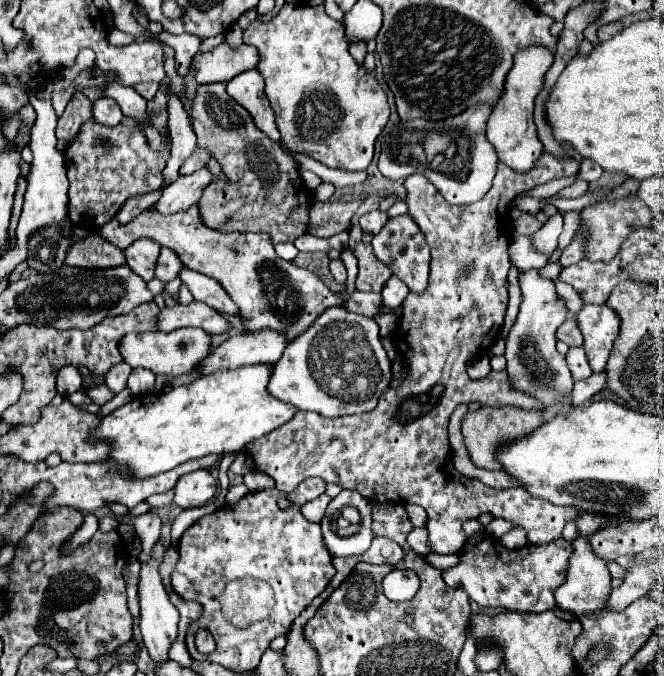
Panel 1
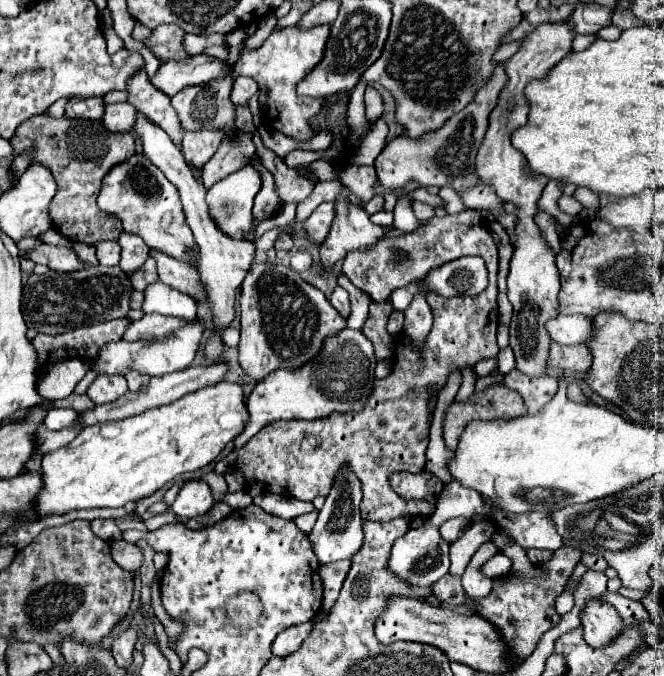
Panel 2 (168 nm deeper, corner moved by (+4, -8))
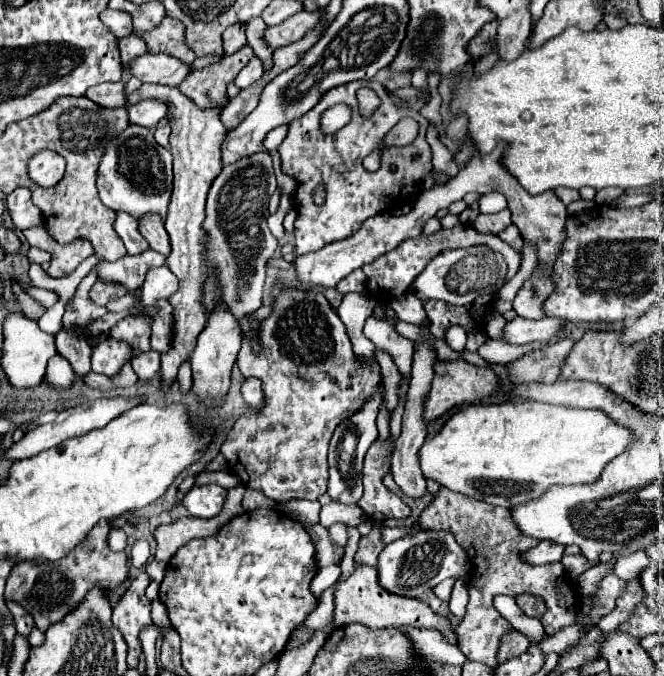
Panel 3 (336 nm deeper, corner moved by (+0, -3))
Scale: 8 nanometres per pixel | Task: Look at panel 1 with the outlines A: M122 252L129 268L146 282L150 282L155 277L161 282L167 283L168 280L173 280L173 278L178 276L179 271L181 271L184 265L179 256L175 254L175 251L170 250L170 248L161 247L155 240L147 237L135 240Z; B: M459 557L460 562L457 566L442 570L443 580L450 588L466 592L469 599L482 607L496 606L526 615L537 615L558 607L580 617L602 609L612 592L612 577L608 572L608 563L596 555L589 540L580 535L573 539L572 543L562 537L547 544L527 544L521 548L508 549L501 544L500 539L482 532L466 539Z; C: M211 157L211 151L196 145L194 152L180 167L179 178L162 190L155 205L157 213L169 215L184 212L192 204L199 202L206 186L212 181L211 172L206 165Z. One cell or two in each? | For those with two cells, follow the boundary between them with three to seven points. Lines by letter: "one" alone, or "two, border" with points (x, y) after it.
A: two, border (161, 247), (154, 266), (154, 276)
B: two, border (572, 543), (573, 550), (568, 559), (565, 579), (553, 593), (557, 606)
C: two, border (205, 164), (203, 167), (187, 175), (179, 175)

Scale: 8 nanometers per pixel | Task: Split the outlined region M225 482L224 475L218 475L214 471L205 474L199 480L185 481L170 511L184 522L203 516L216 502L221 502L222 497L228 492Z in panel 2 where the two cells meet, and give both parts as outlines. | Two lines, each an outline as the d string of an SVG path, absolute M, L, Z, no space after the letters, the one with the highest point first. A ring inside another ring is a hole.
M210 471L200 478L204 480L211 487L212 493L214 494L214 499L217 503L221 502L222 497L228 492L227 484L225 483L224 475L218 475L214 471Z
M188 480L182 485L170 508L180 521L203 516L216 504L211 487L204 480Z

